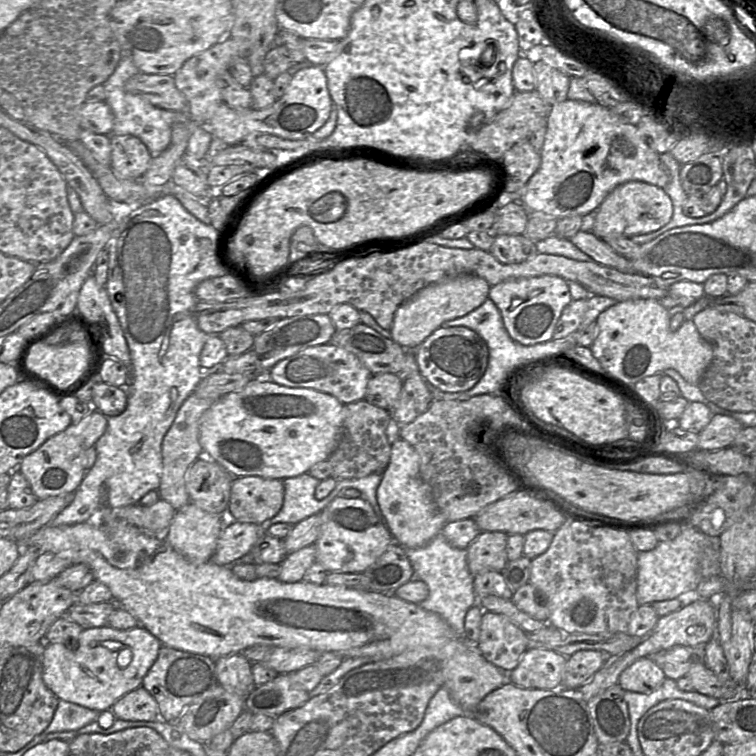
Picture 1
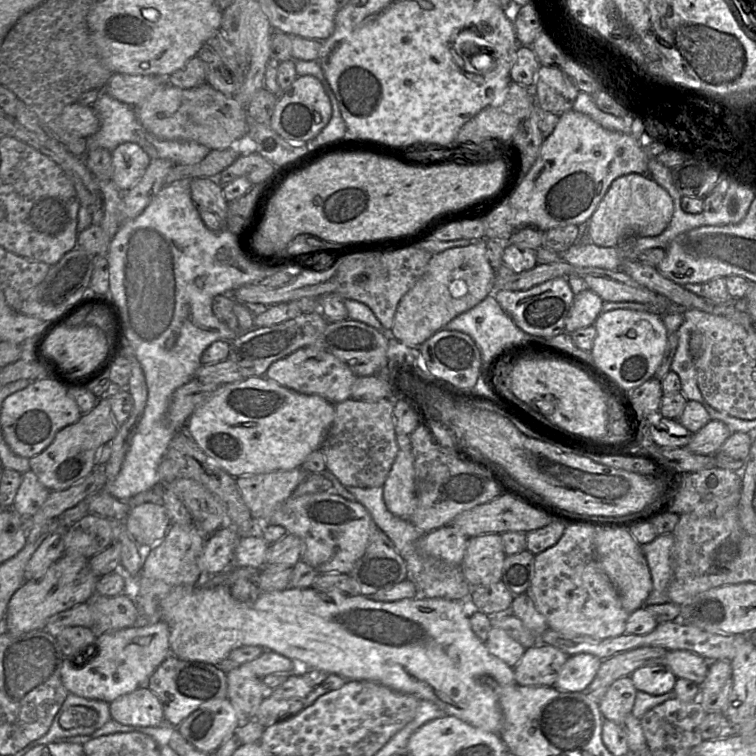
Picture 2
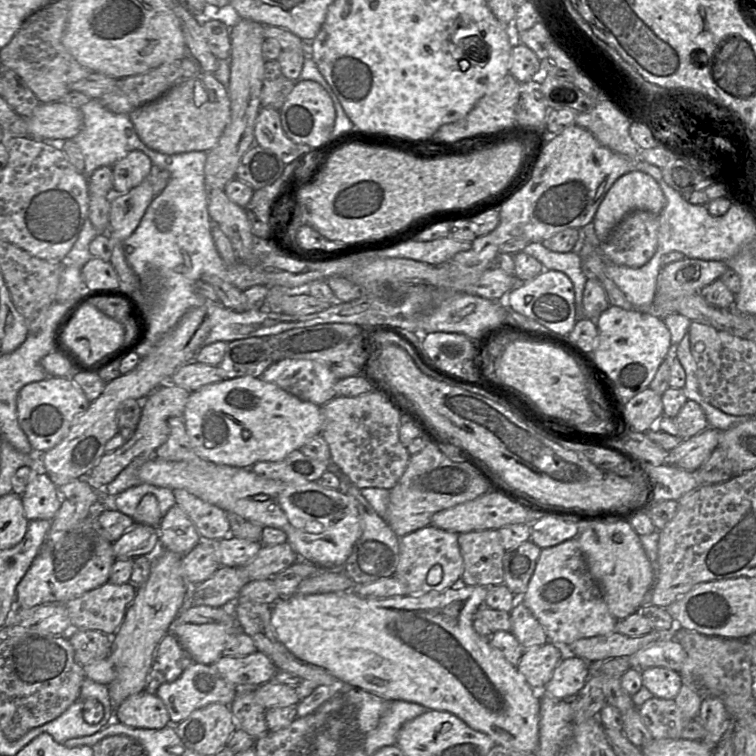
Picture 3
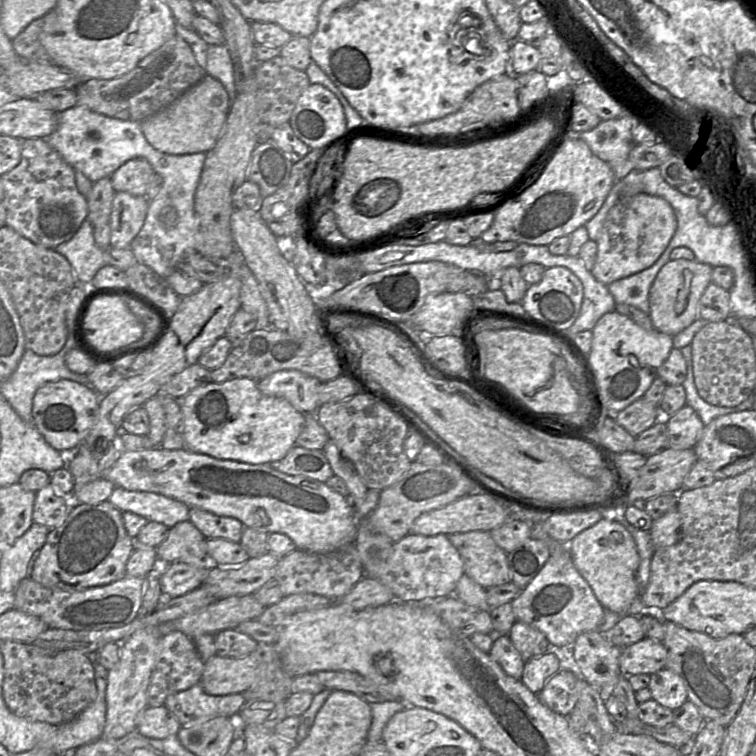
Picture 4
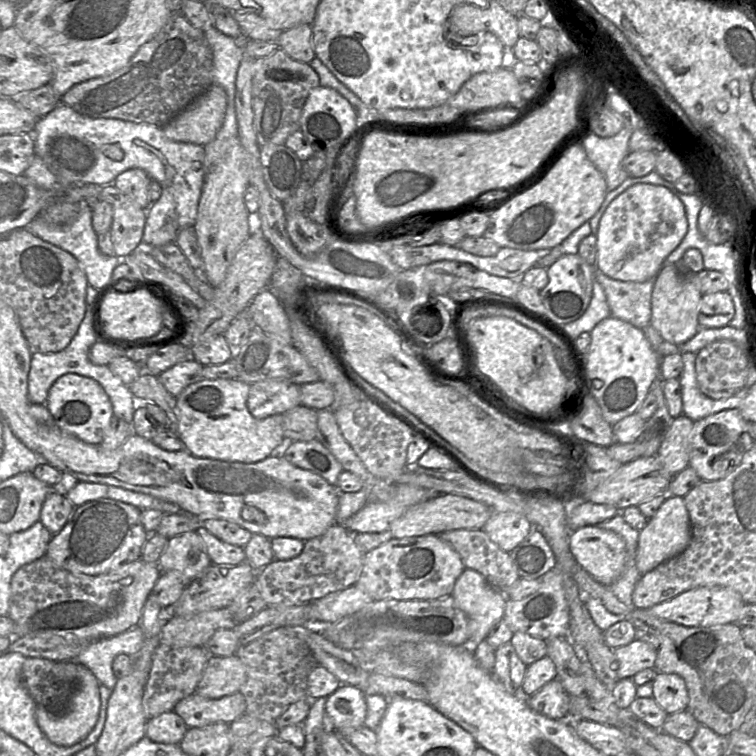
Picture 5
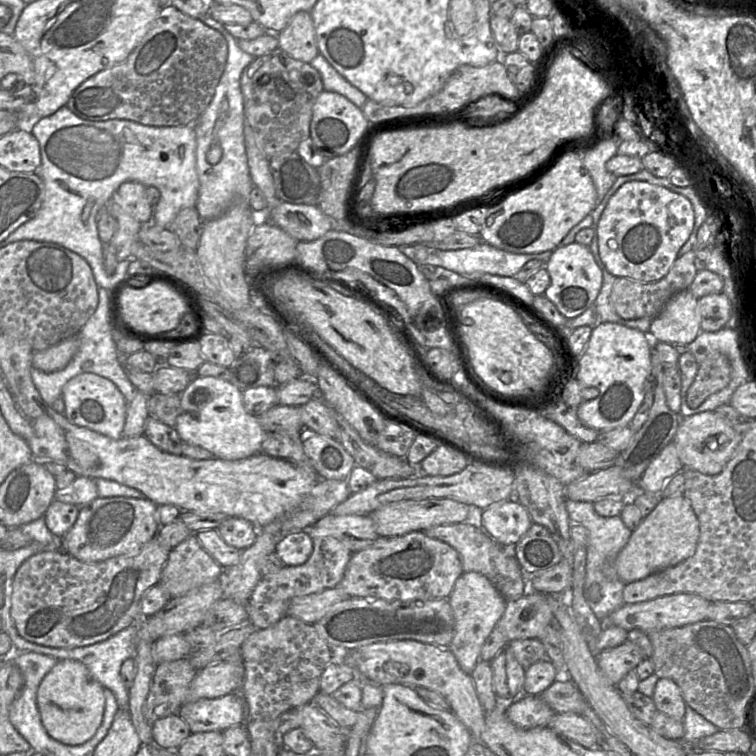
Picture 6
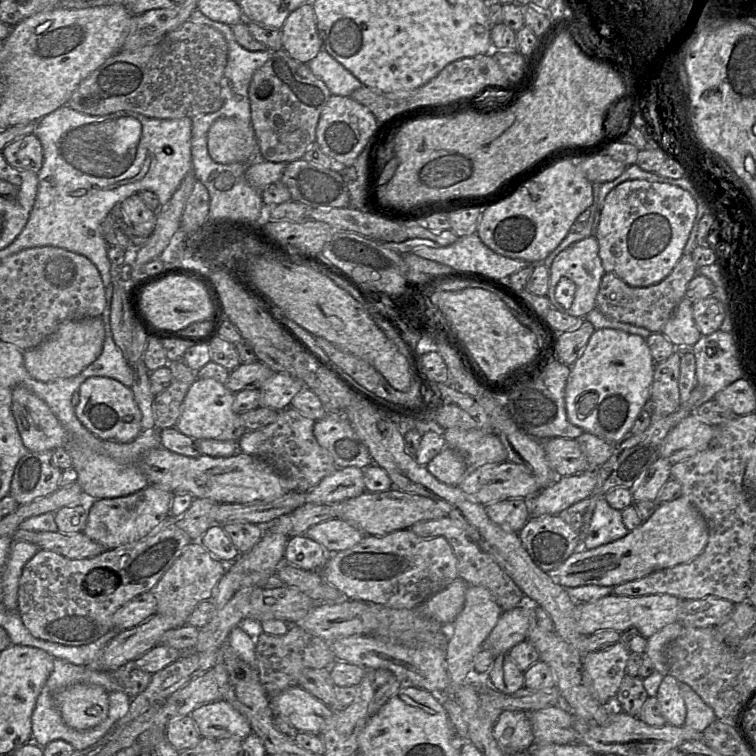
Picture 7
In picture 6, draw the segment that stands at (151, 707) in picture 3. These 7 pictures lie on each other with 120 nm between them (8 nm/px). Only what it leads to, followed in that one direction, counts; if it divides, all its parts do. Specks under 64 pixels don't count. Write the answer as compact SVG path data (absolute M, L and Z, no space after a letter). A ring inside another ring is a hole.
M178 714L160 718L152 723L154 744L167 750L177 750L191 734L188 724Z

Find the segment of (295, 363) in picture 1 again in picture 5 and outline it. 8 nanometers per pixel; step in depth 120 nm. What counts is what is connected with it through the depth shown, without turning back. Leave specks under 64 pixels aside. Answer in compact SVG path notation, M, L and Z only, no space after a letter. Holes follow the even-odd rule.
M264 380L250 385L247 408L257 419L283 414L300 405L300 386L282 380Z

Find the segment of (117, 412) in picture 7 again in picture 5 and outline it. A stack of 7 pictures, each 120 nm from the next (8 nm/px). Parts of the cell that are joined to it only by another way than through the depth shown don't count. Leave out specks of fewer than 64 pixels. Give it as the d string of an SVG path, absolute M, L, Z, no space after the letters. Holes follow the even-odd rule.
M67 373L51 386L45 403L55 424L82 441L100 445L114 417L113 406L103 387L94 379Z

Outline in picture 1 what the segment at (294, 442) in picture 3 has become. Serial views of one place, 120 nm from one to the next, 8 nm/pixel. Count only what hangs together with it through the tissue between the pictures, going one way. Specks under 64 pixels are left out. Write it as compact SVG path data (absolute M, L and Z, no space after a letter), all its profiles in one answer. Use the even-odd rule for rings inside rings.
M258 373L243 389L215 401L199 421L199 441L205 454L233 477L259 476L286 479L308 473L312 466L326 461L337 448L344 422L344 404L336 397L309 388L290 388Z

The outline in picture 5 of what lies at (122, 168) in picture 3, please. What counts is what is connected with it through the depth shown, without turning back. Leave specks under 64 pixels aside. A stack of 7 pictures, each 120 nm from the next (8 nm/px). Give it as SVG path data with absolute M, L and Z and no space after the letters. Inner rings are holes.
M132 168L119 174L113 185L129 197L139 208L147 211L152 204L149 199L151 180L144 170Z

